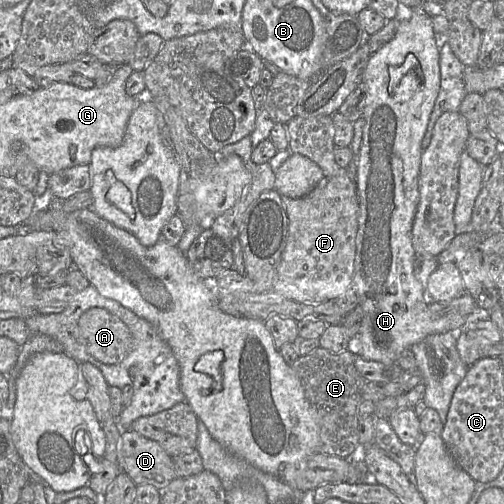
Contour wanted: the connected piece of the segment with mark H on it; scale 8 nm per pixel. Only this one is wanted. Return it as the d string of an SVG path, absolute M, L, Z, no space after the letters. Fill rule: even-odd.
M423 6L411 8L408 19L400 21L394 38L371 54L362 73L362 82L366 87L362 116L365 125L356 175L359 208L352 288L363 310L363 319L354 347L358 355L367 360L392 365L402 352L427 336L464 330L465 326L484 315L481 311L443 316L432 314L424 297L423 285L415 275L412 226L419 203L421 143L440 87L439 51L431 17Z

